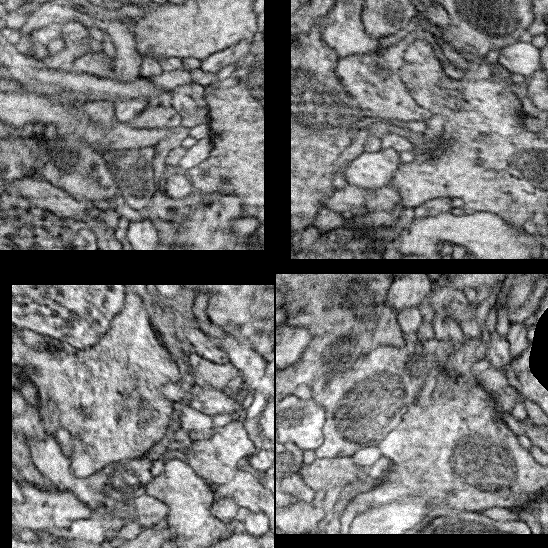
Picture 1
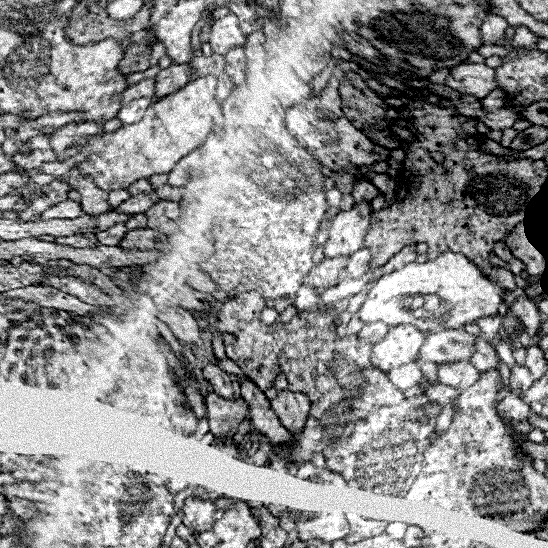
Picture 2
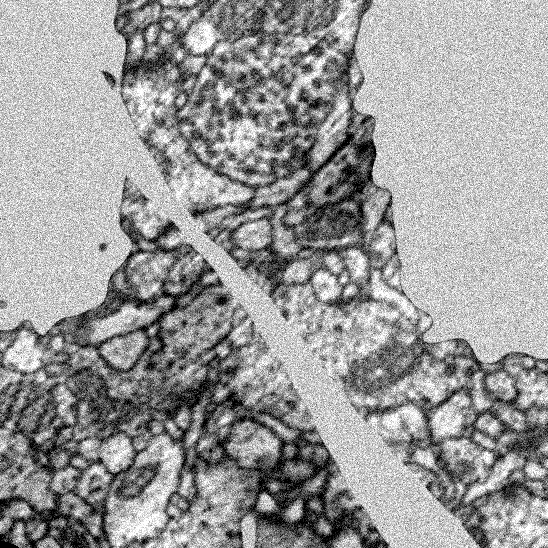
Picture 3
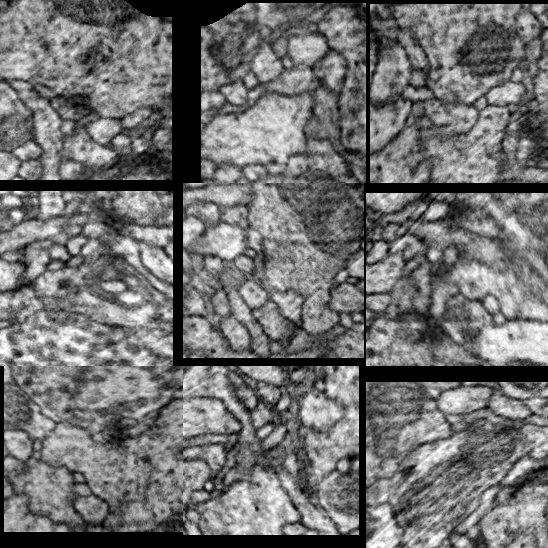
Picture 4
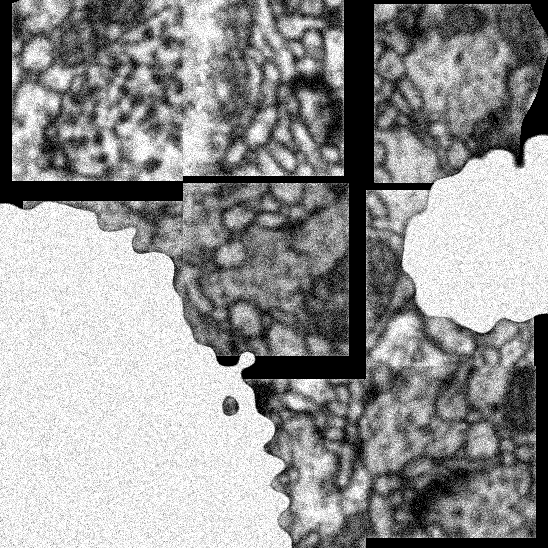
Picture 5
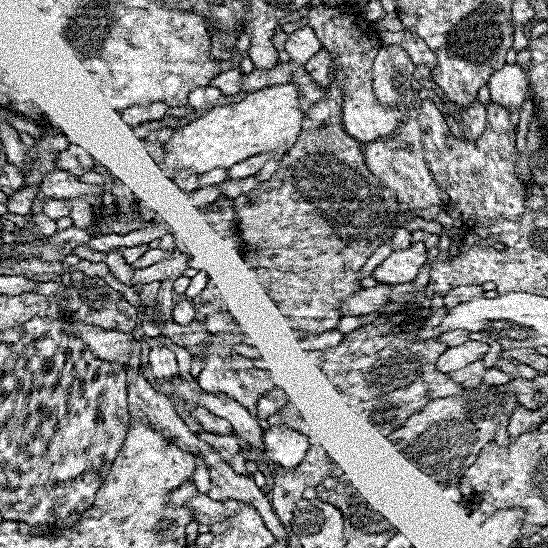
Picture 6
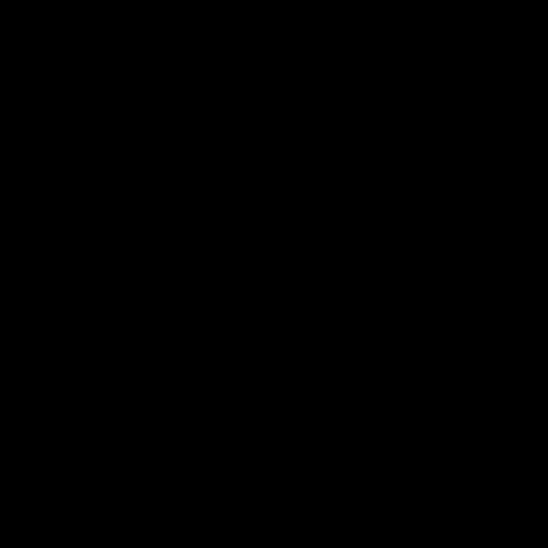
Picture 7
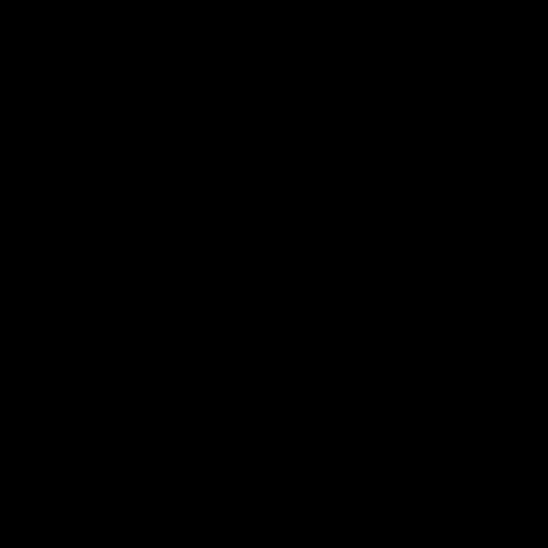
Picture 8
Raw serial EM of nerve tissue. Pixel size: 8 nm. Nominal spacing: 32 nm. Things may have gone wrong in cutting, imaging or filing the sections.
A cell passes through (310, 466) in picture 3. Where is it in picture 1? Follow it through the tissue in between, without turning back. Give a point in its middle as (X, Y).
(397, 142)

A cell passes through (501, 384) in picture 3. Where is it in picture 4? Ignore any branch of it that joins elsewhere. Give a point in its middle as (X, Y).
(333, 70)

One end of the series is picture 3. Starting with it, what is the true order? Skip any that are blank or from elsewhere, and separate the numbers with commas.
3, 2, 1, 6, 5, 4

